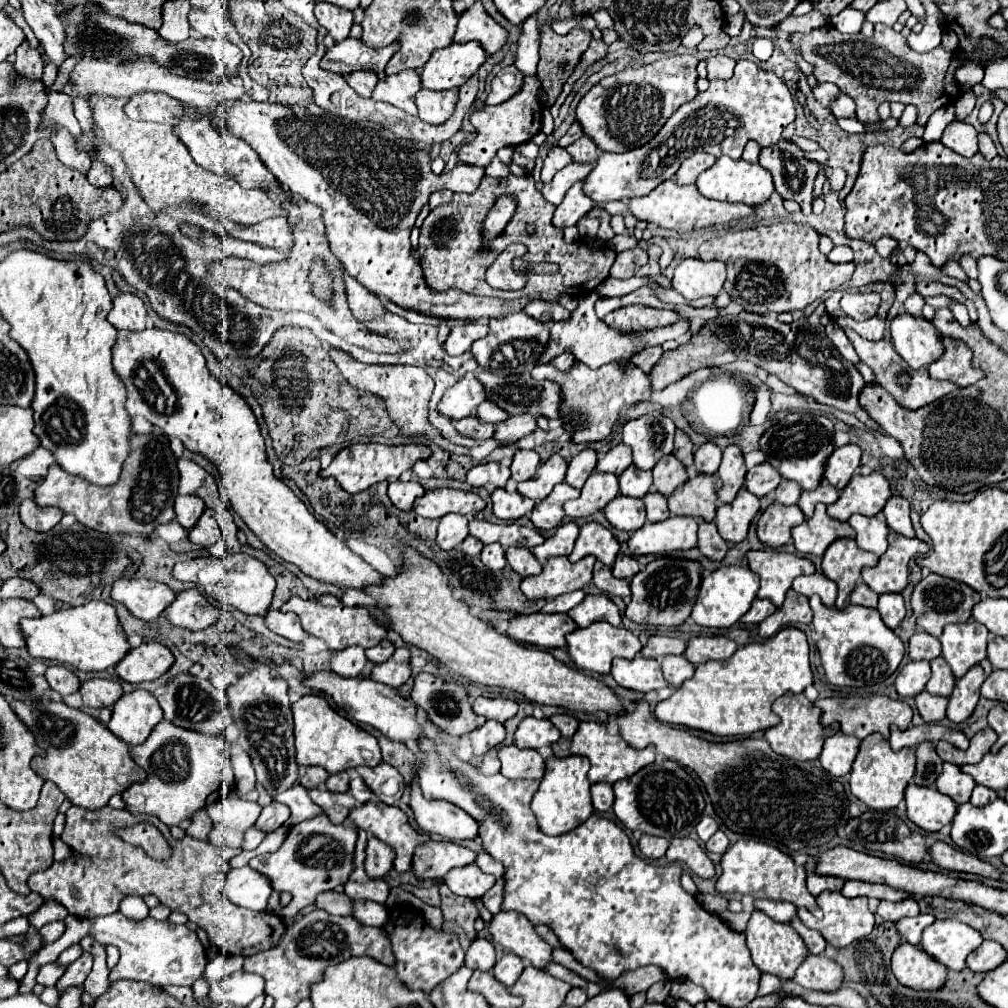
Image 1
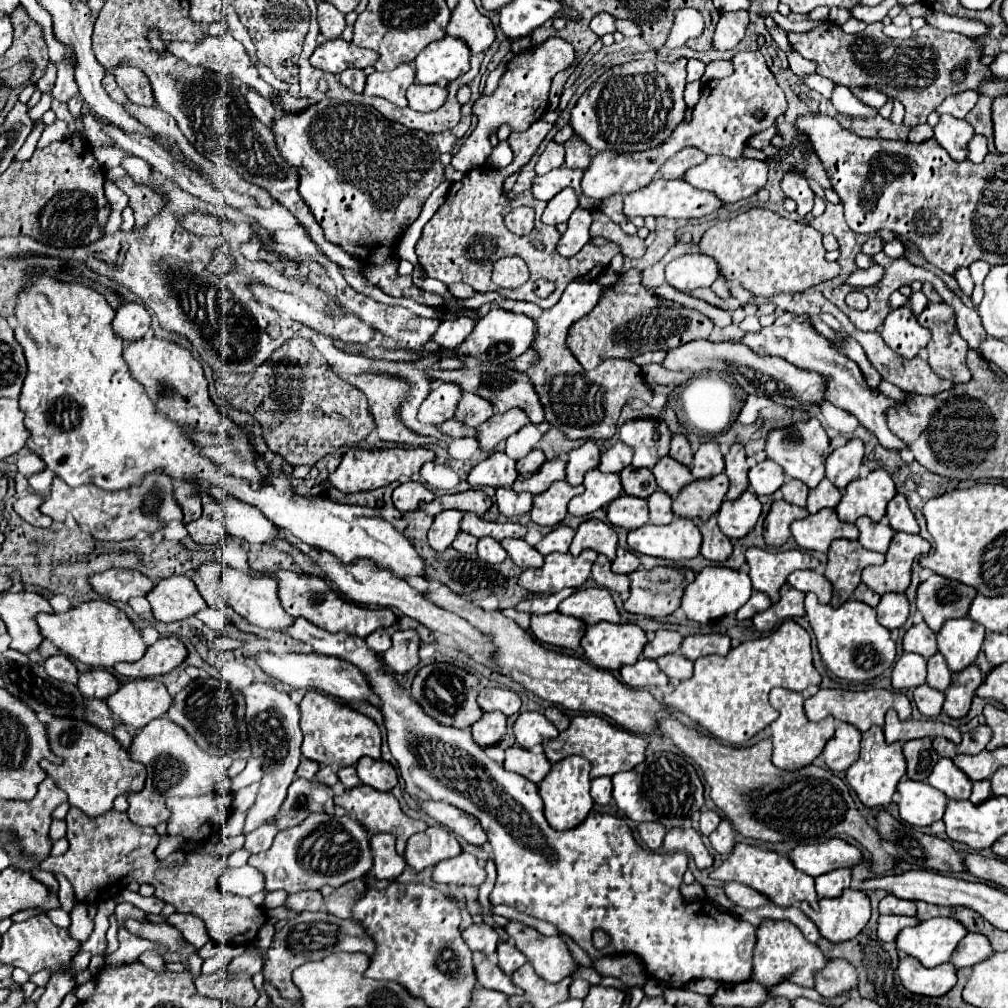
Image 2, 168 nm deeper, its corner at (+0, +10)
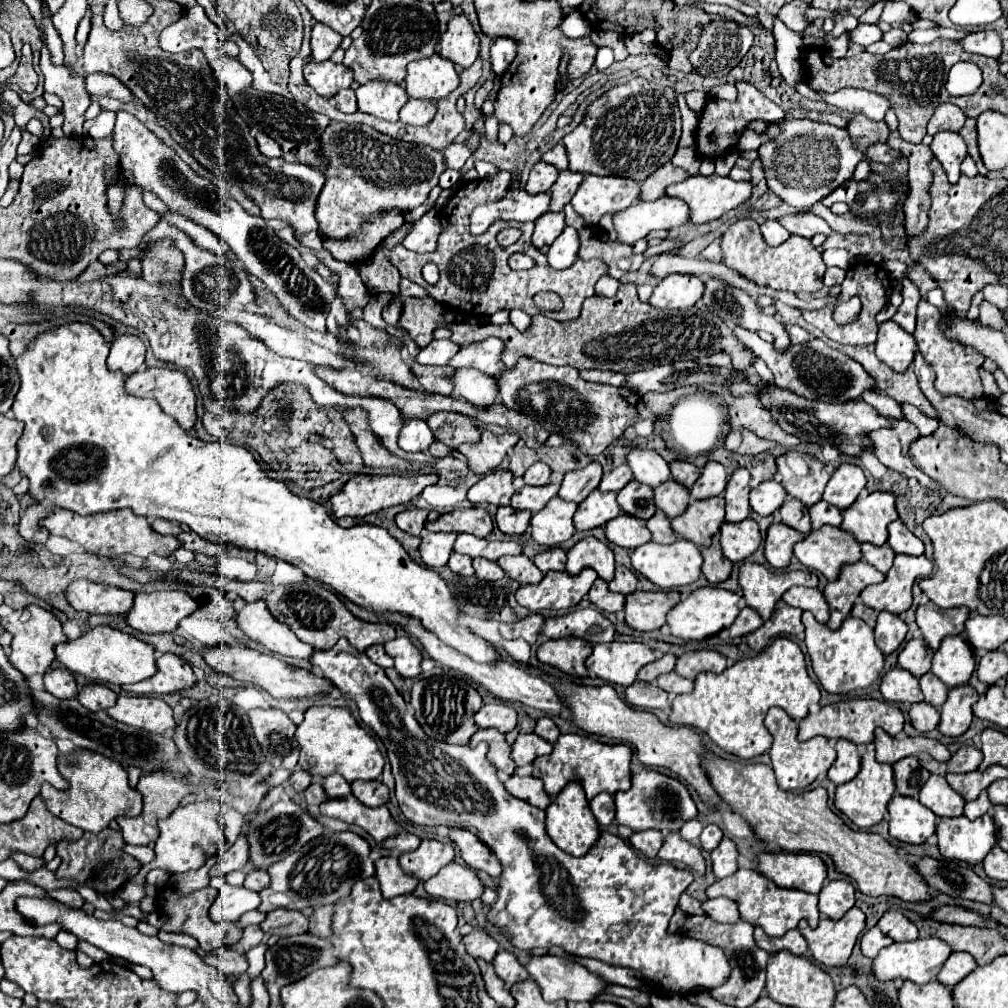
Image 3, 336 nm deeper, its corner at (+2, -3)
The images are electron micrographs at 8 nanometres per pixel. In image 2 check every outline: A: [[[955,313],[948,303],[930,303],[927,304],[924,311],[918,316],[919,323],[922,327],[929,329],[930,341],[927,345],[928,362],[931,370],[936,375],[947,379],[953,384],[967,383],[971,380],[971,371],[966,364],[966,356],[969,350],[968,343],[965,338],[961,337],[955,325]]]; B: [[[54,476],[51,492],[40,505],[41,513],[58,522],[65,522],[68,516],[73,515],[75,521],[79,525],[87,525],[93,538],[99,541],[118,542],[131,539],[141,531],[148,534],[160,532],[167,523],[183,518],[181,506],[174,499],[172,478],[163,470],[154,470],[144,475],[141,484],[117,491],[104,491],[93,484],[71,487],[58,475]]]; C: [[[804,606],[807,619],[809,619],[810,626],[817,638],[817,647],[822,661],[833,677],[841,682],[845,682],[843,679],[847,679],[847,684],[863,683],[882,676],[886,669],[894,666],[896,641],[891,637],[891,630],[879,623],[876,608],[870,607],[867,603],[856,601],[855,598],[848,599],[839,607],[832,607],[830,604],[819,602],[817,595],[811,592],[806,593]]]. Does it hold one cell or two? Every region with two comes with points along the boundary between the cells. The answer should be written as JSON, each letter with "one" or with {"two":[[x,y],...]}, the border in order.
{"A":"one","B":"one","C":"one"}

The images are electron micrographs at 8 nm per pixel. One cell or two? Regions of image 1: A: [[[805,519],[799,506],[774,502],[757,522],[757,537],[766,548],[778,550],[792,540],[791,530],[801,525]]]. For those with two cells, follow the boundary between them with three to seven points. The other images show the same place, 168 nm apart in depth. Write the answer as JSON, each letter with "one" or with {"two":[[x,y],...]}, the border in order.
{"A":"one"}

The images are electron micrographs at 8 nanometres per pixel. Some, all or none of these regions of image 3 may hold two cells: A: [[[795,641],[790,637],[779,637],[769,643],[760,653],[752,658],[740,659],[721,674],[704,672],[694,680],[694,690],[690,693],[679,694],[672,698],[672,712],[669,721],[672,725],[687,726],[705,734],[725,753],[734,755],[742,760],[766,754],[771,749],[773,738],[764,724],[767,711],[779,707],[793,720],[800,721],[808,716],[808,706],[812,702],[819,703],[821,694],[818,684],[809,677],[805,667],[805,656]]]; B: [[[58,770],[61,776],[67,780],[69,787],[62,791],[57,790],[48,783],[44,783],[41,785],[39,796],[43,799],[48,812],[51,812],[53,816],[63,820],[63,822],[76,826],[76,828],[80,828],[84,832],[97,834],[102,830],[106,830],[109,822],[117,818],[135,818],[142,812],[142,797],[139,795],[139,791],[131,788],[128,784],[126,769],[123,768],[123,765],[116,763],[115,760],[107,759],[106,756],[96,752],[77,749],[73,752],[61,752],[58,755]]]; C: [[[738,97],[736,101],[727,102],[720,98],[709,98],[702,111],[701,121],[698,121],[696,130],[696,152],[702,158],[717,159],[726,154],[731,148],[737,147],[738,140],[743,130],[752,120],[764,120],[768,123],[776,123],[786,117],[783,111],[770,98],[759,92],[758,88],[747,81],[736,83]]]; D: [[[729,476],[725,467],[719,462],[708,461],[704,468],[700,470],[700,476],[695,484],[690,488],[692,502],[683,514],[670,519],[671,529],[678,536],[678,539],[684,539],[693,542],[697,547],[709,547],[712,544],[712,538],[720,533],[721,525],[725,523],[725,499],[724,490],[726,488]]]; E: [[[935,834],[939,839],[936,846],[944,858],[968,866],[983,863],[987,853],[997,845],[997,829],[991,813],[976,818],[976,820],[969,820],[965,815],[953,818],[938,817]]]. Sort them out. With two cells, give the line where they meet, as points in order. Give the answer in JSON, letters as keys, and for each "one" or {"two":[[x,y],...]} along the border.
{"A":"one","B":"one","C":"one","D":{"two":[[722,494],[707,497],[692,501]]},"E":"one"}

